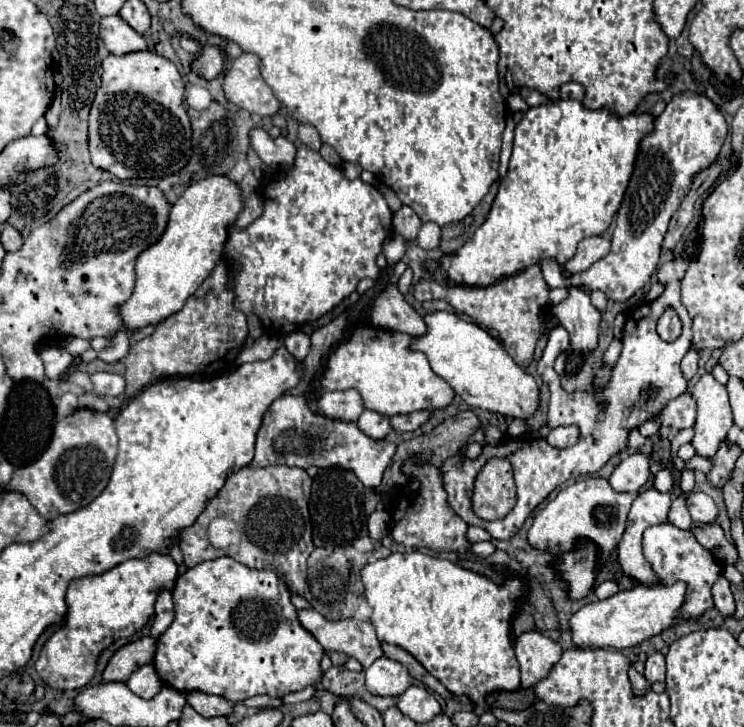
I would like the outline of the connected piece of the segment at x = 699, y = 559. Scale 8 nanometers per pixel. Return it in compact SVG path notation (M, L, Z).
M673 524L651 526L643 534L643 554L649 560L649 564L653 566L653 570L657 572L657 576L661 578L663 584L675 584L679 580L689 584L687 602L681 608L683 620L699 618L703 612L707 612L713 606L711 586L717 580L717 576L721 574L721 564L713 558L713 554L709 550L705 550L695 540L695 536L691 532L683 532L683 530L675 528Z

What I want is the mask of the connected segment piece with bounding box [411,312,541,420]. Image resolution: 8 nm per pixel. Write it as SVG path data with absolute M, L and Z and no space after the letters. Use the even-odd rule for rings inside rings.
M453 312L427 314L425 322L427 334L423 338L413 338L411 348L425 352L433 372L449 382L455 394L459 394L469 406L521 420L531 418L539 410L541 398L535 378L523 370L481 326L471 324Z

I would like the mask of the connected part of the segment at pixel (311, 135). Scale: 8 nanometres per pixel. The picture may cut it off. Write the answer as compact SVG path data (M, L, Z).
M299 124L299 140L311 150L319 150L319 146L321 146L319 134L311 124Z

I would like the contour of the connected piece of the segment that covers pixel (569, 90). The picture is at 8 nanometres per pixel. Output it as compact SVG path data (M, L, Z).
M567 82L561 86L561 98L573 98L573 100L583 100L585 90L577 82Z

